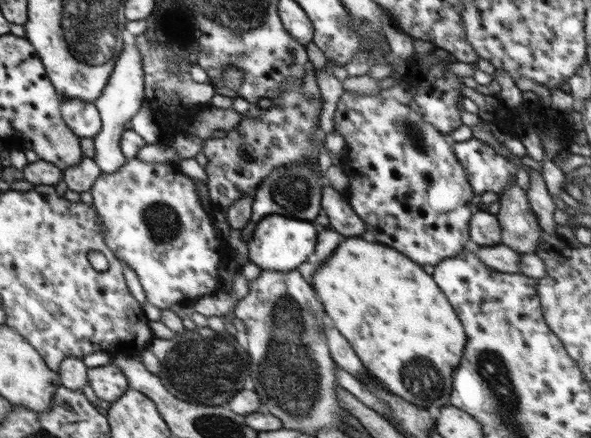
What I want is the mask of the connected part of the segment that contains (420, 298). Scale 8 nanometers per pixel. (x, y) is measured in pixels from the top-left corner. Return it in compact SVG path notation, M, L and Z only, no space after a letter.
M351 236L345 238L333 255L315 269L310 290L313 289L325 305L327 315L333 319L333 325L351 343L370 375L383 383L387 391L425 409L450 405L449 395L453 389L449 381L453 369L463 358L467 336L449 300L443 297L433 277L417 263L409 261L409 257L397 253L395 249L369 242L360 236Z

